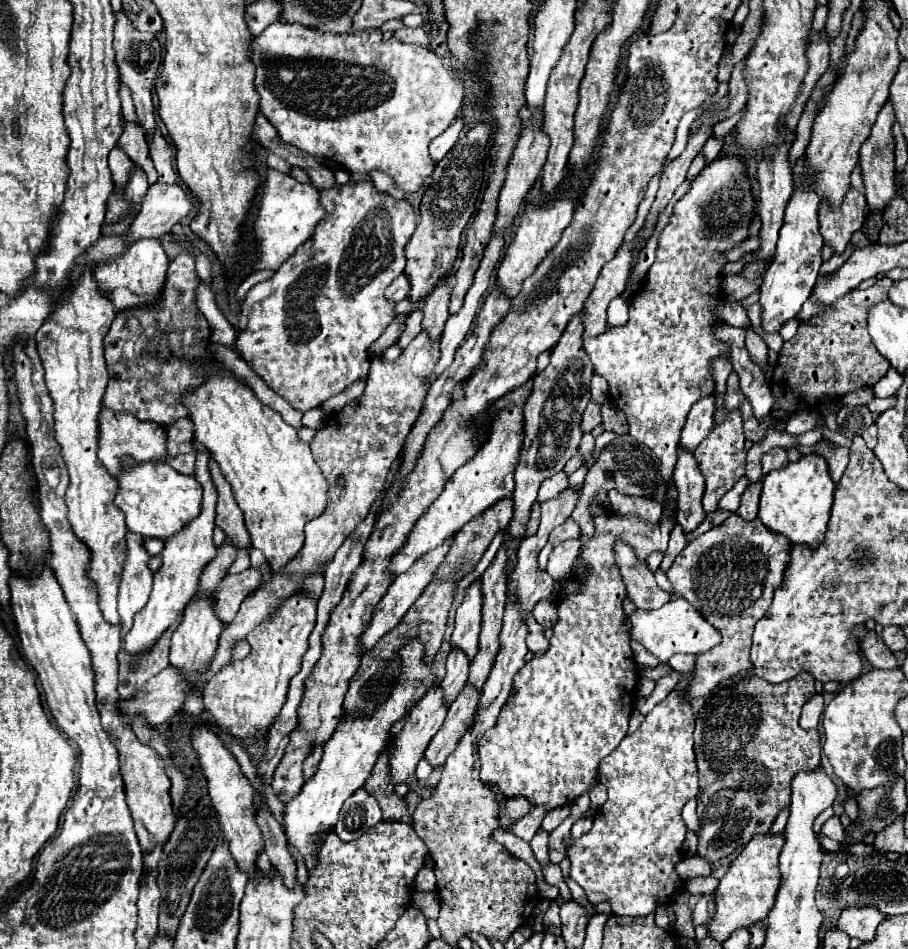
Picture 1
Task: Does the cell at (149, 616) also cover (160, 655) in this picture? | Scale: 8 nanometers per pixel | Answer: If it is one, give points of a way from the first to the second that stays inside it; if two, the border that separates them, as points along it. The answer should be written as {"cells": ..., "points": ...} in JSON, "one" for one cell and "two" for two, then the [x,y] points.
{"cells":"two","points":[[132,655],[144,656],[145,653],[152,652],[153,647],[157,645],[179,618]]}

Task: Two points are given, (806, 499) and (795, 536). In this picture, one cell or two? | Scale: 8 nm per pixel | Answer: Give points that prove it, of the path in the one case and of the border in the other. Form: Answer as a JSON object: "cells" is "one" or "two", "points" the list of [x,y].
{"cells":"one","points":[[799,517]]}

